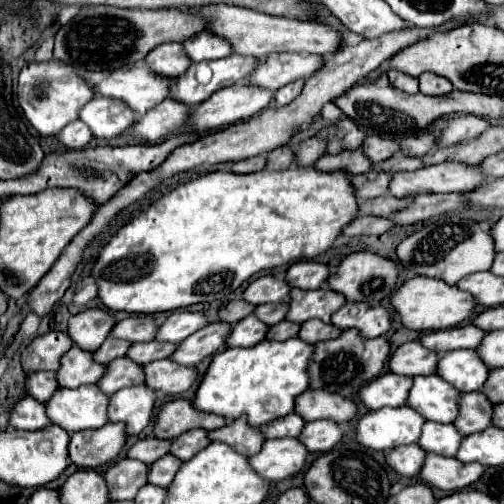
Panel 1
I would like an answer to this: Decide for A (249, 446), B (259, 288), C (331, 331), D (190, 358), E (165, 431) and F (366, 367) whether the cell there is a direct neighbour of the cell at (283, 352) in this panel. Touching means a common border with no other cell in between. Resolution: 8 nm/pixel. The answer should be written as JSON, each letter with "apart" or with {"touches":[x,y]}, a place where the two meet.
{"A":{"touches":[246,421]},"B":"apart","C":{"touches":[304,341]},"D":{"touches":[218,351]},"E":{"touches":[208,412]},"F":{"touches":[308,365]}}

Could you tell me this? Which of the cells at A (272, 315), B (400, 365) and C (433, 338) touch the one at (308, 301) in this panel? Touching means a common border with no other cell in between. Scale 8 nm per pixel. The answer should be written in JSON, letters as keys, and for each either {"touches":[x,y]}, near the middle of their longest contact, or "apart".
{"A":{"touches":[286,311]},"B":"apart","C":"apart"}

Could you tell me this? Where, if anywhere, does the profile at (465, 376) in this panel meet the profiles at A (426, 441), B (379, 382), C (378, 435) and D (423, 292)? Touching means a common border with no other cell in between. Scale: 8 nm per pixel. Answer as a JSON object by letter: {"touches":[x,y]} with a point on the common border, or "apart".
{"A":"apart","B":"apart","C":"apart","D":"apart"}

